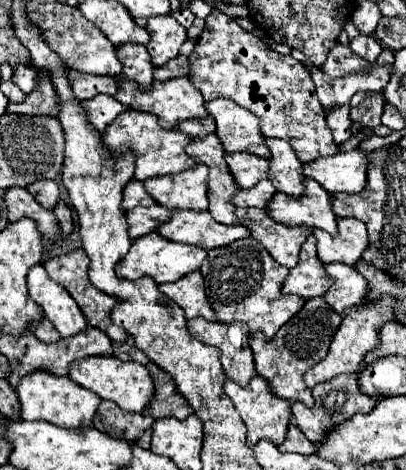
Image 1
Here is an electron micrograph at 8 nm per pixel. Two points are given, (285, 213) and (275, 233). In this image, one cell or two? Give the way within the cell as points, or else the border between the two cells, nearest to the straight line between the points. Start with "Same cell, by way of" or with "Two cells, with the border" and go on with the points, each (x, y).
Two cells, with the border (267, 209), (268, 215), (282, 225), (315, 228)

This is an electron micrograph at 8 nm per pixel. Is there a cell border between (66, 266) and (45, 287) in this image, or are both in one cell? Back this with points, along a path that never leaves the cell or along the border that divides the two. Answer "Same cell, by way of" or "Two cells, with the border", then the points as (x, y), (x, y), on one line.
Two cells, with the border (42, 263), (48, 275), (54, 281), (61, 283), (72, 296), (72, 299), (76, 301), (82, 313), (84, 313), (89, 326)

